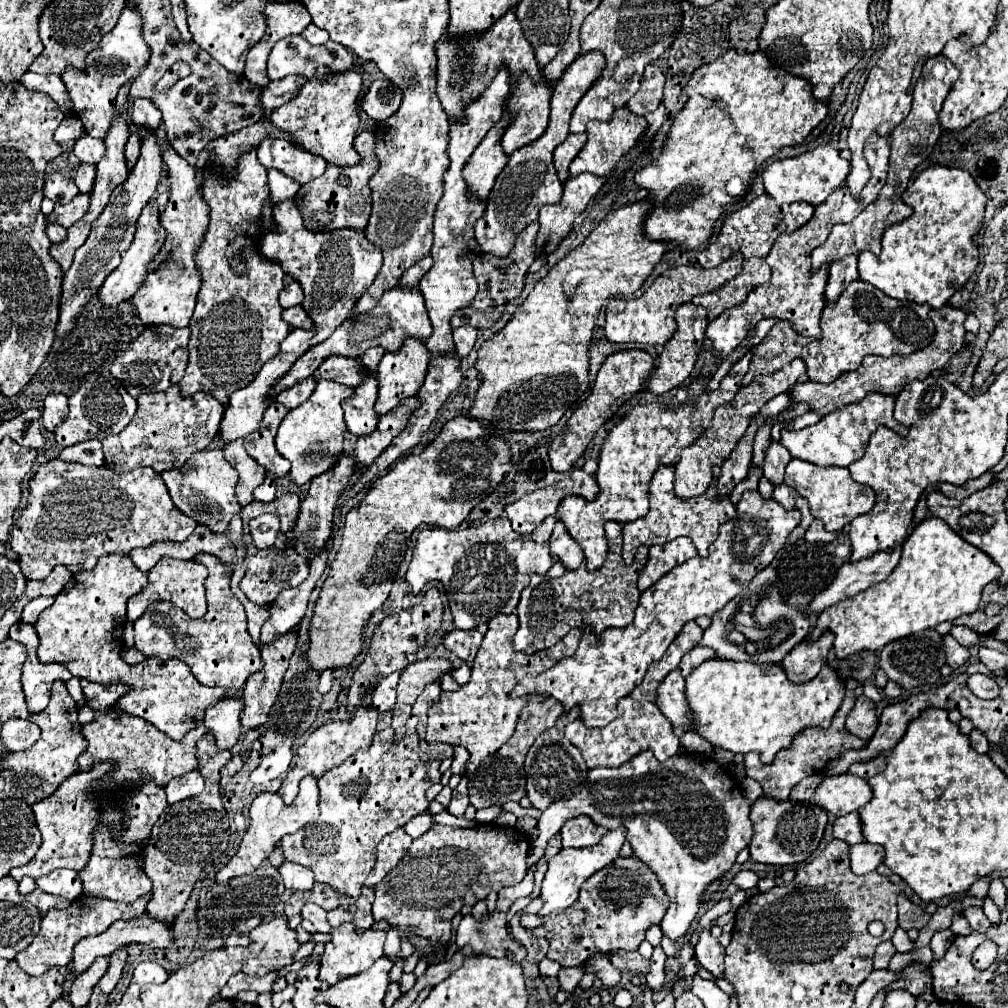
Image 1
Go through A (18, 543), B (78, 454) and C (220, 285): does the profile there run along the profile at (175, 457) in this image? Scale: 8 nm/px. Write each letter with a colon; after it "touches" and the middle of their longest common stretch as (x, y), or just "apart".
A: touches (133, 468)
B: touches (102, 452)
C: touches (201, 391)

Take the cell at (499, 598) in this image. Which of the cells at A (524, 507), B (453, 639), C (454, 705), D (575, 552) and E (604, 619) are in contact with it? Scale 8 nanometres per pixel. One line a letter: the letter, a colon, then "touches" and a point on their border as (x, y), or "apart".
A: touches (536, 527)
B: touches (465, 628)
C: touches (501, 613)
D: touches (549, 541)
E: touches (525, 586)

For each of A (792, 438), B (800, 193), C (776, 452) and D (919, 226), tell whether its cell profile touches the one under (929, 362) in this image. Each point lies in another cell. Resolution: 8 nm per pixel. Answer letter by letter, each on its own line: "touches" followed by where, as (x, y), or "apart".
A: touches (859, 400)
B: apart
C: apart
D: touches (940, 307)

